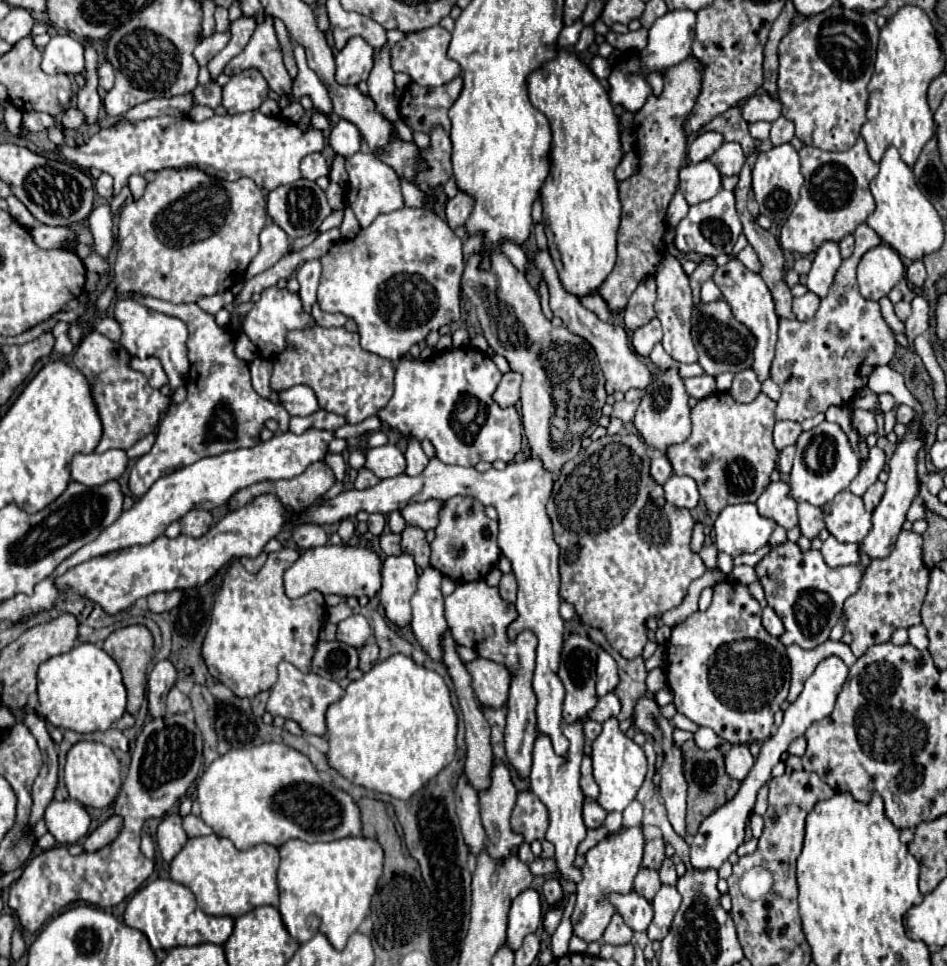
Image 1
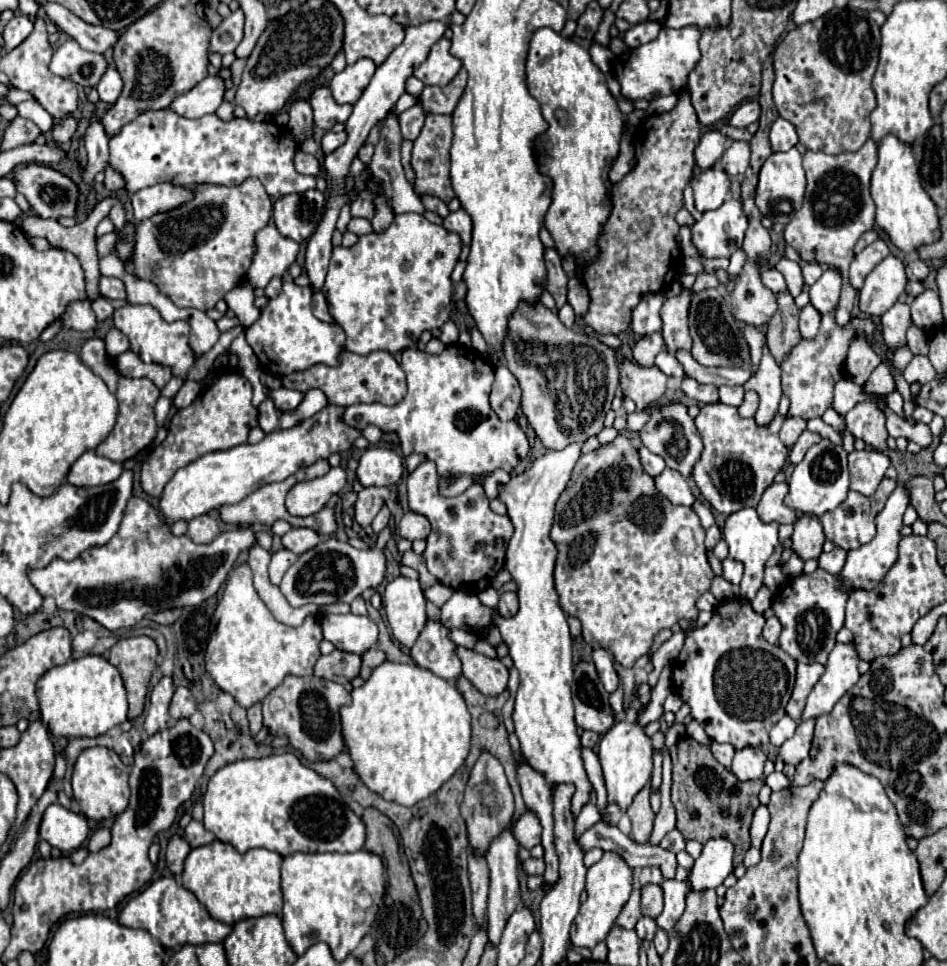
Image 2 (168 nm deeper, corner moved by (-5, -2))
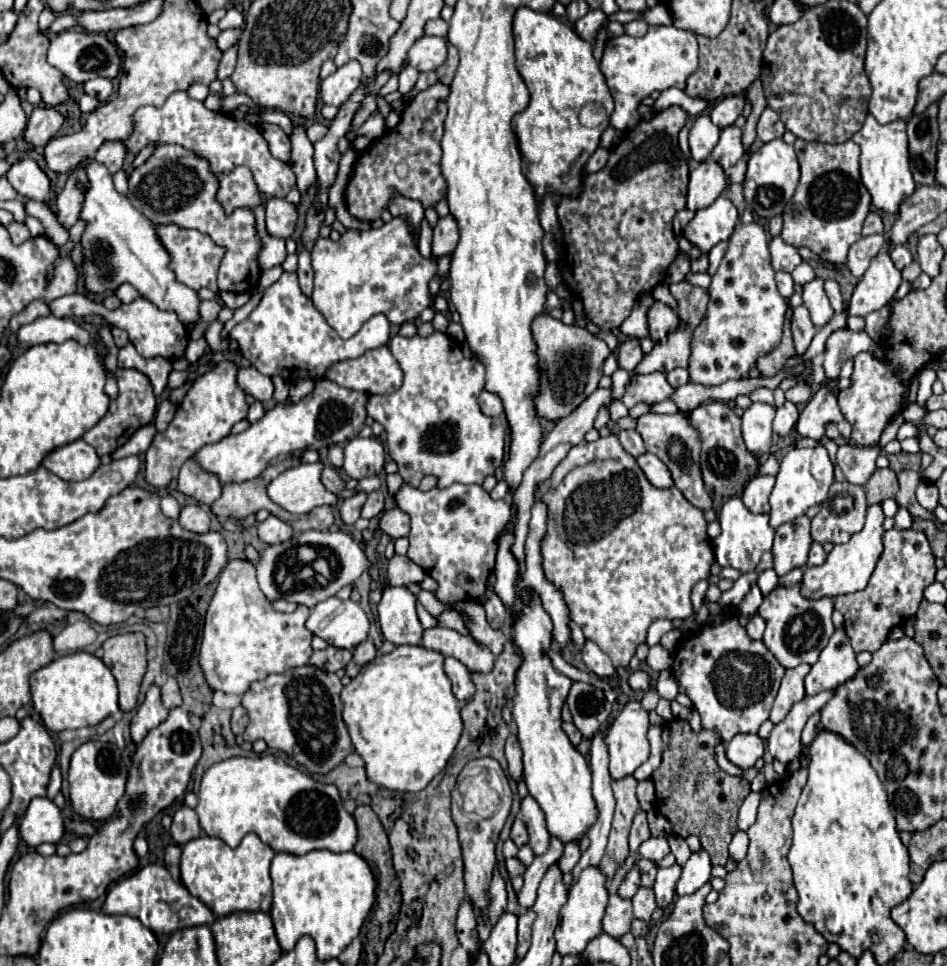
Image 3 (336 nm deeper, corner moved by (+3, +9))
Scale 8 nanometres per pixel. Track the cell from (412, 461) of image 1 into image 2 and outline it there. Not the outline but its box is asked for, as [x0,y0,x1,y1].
[408,461,512,593]

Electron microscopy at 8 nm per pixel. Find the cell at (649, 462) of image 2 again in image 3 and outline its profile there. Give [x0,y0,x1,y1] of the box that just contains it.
[618,430,646,458]

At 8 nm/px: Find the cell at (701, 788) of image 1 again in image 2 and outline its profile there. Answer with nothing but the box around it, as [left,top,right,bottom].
[672,735,764,867]

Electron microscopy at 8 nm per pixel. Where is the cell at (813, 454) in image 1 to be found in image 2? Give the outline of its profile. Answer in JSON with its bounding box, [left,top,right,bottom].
[784,439,850,515]

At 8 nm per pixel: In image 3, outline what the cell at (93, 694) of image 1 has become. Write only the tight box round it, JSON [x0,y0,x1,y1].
[30,652,118,732]

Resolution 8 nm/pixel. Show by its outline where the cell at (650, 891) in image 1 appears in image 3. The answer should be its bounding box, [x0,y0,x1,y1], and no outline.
[632,886,656,922]

